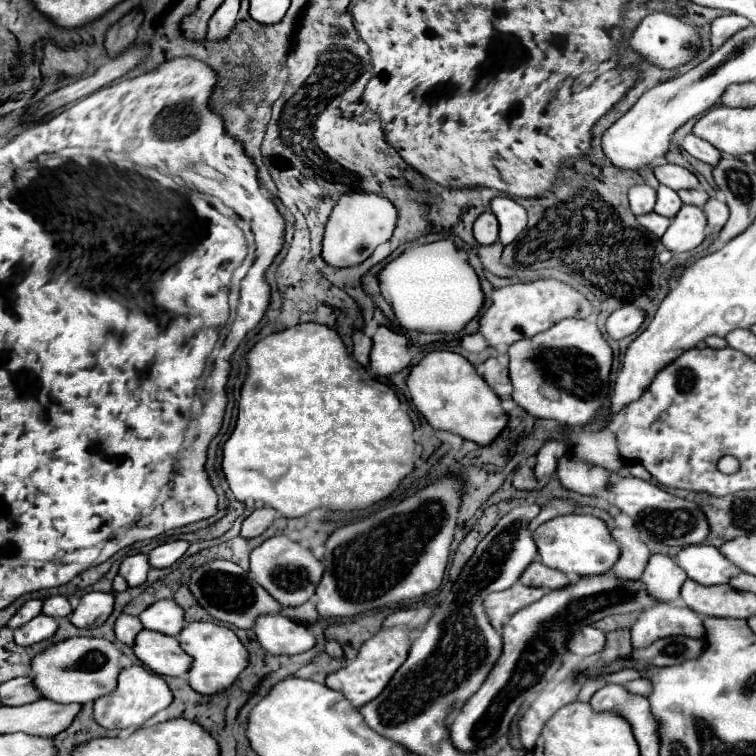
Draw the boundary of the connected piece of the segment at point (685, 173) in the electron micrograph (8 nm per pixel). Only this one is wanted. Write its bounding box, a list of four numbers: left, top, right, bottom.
[653,164,699,190]

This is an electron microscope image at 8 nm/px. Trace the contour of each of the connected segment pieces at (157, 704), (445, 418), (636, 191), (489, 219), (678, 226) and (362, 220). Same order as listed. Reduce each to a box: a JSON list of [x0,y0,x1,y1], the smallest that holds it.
[[95,666,173,730],[407,352,509,444],[629,184,655,216],[473,212,499,244],[661,206,705,252],[321,194,397,268]]

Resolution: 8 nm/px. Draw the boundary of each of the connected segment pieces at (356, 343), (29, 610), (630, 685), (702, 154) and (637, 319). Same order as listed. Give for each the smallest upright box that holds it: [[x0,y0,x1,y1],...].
[[353,330,371,366],[9,600,43,628],[623,678,651,696],[683,134,721,166],[607,304,645,340]]

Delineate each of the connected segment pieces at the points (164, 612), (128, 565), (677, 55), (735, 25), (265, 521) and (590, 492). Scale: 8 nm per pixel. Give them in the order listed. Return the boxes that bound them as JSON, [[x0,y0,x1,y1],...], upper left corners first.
[[141,600,185,636],[119,554,149,588],[629,12,701,68],[711,14,751,50],[241,508,277,538],[557,456,611,496]]

